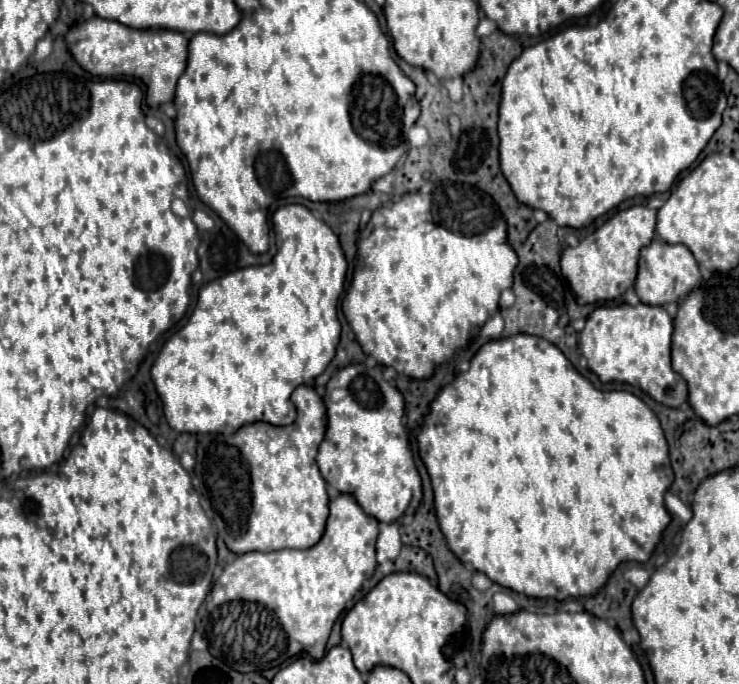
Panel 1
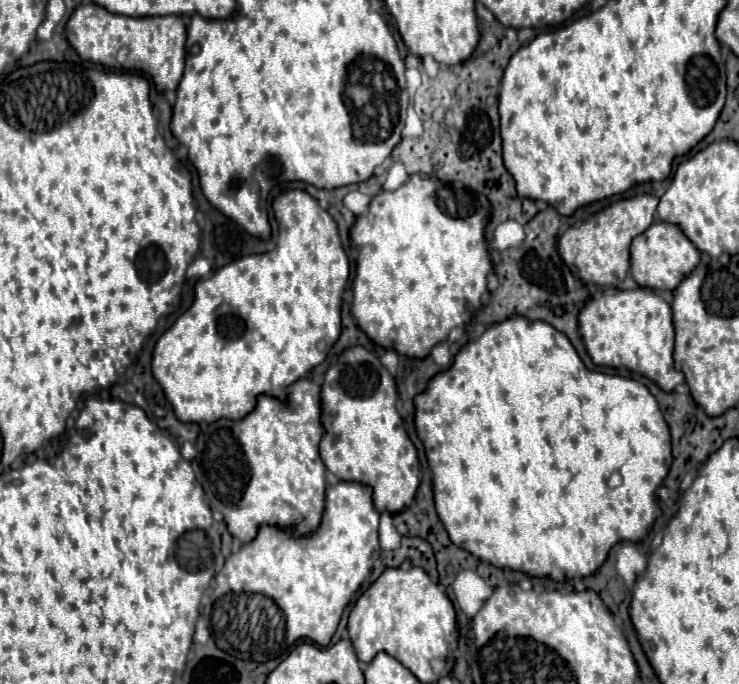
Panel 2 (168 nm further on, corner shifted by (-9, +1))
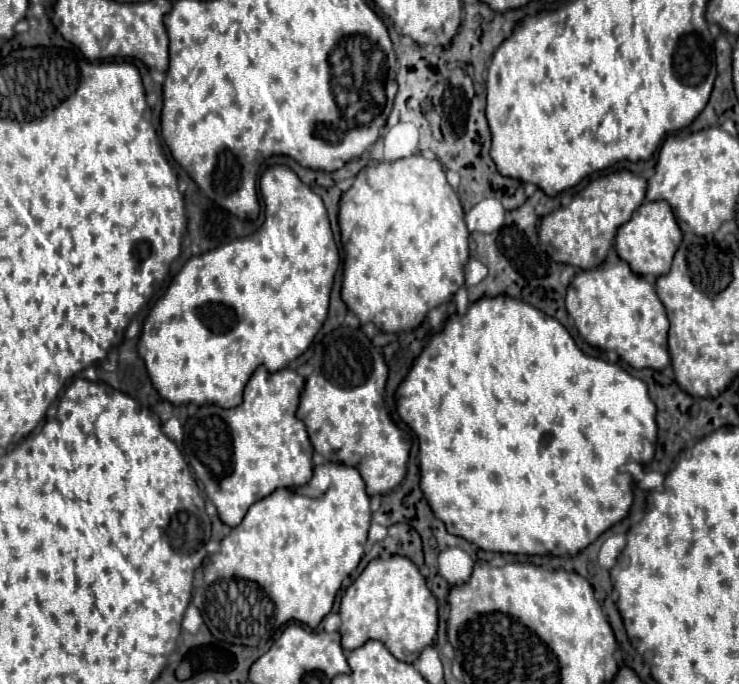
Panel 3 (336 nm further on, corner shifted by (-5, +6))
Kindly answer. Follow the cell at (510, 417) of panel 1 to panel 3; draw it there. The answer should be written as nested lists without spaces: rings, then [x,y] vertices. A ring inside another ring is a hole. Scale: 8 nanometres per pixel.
[[[508,295],[480,297],[478,301],[468,305],[468,311],[464,315],[456,313],[448,317],[444,329],[430,337],[422,353],[414,359],[408,375],[398,385],[396,411],[418,437],[420,489],[428,505],[432,507],[432,513],[446,525],[450,533],[476,543],[484,551],[518,555],[576,555],[578,551],[588,547],[600,533],[626,517],[632,505],[632,477],[628,473],[620,473],[620,467],[632,461],[652,461],[658,435],[656,405],[652,403],[644,381],[632,377],[620,365],[612,365],[604,359],[582,353],[558,319]]]

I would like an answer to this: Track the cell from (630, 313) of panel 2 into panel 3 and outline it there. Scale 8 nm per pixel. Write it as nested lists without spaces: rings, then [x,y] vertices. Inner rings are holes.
[[[604,261],[600,267],[594,269],[586,269],[576,273],[576,277],[572,279],[568,293],[566,293],[566,309],[570,313],[570,317],[574,317],[574,323],[580,331],[580,335],[594,347],[600,349],[614,349],[628,365],[632,365],[634,369],[664,369],[666,365],[670,365],[670,355],[668,355],[668,317],[664,311],[664,305],[660,303],[654,285],[646,281],[646,277],[636,275],[628,263],[624,261]]]

